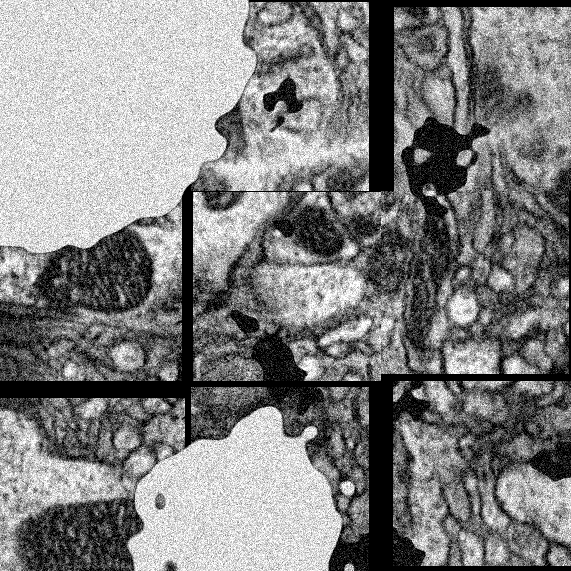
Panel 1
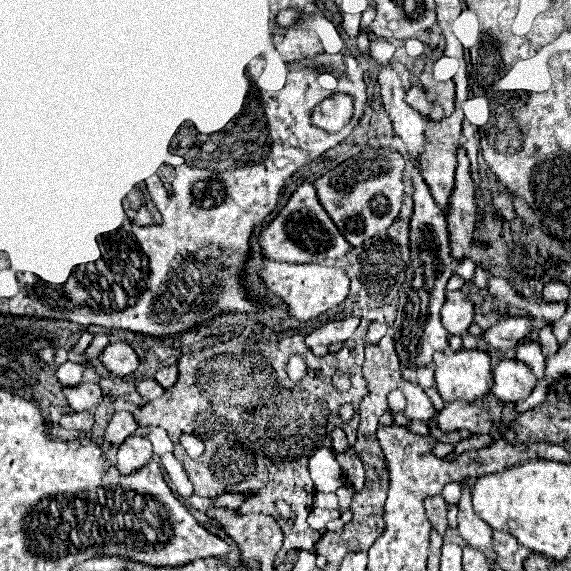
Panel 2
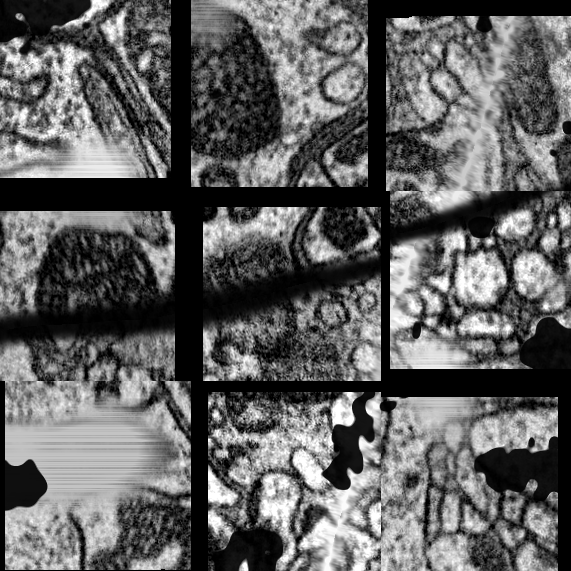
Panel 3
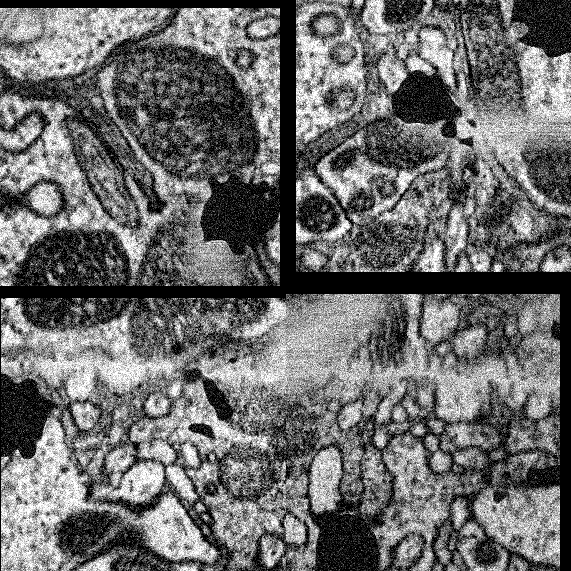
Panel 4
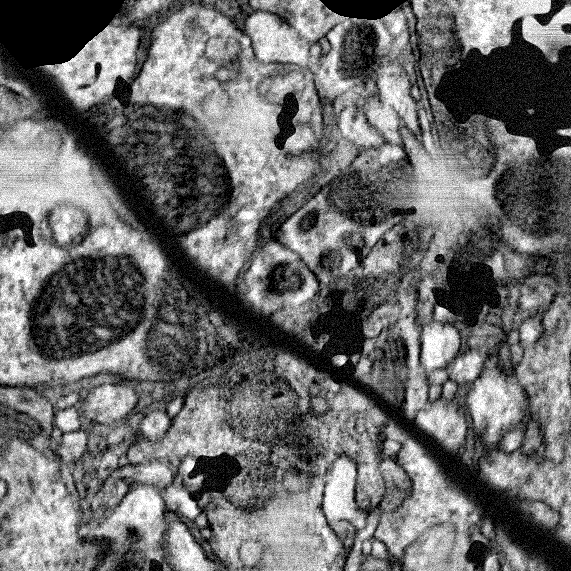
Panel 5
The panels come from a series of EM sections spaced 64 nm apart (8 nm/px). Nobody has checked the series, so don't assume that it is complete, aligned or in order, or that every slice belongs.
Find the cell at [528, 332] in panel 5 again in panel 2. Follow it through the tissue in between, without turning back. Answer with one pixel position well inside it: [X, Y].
[547, 340]

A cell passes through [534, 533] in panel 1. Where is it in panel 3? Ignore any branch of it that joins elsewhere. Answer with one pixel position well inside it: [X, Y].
[514, 502]

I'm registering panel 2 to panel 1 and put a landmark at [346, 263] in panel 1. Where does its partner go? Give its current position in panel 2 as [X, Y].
[333, 263]

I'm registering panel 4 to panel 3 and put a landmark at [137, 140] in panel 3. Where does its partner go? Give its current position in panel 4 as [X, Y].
[120, 180]

